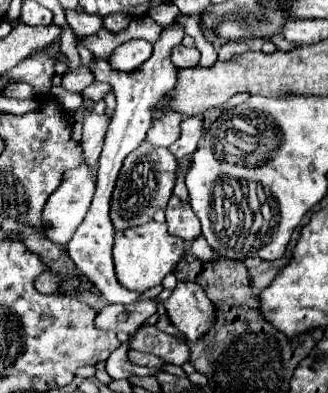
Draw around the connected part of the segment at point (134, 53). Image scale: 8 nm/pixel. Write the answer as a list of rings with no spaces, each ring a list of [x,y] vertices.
[[[130,39],[114,49],[110,55],[110,65],[114,71],[134,71],[152,55],[152,43],[144,39]]]

